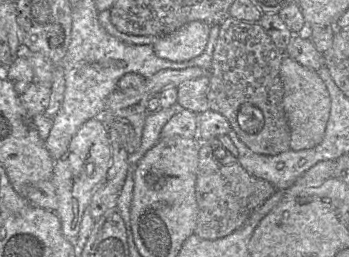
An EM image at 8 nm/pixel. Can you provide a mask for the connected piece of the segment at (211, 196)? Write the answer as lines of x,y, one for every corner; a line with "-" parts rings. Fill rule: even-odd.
239,163
222,165
212,174
200,174
196,181
199,208
195,233
207,240
223,238
240,229
251,215
275,193
270,182
251,175

